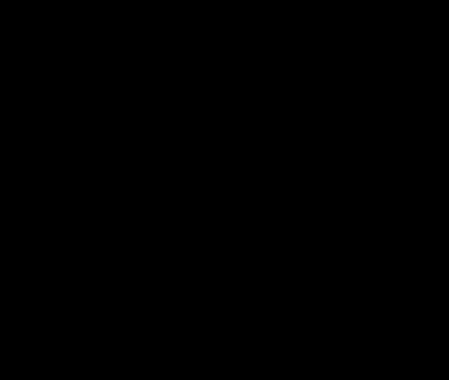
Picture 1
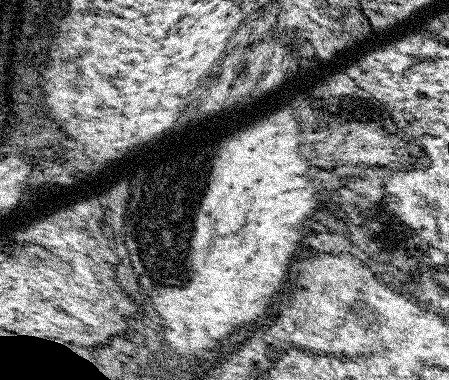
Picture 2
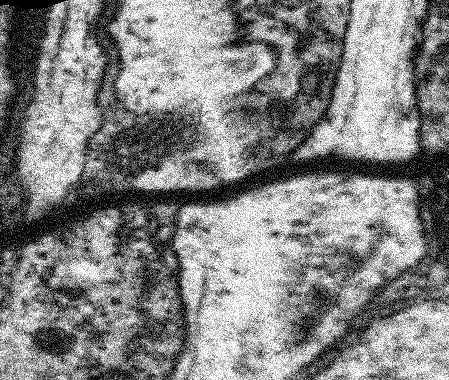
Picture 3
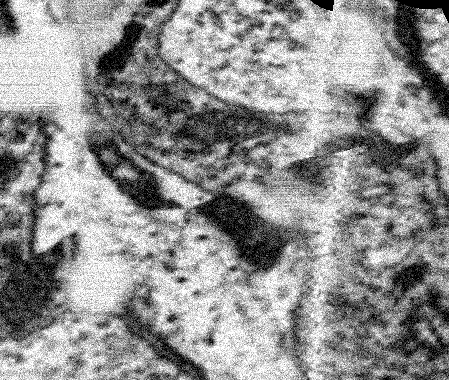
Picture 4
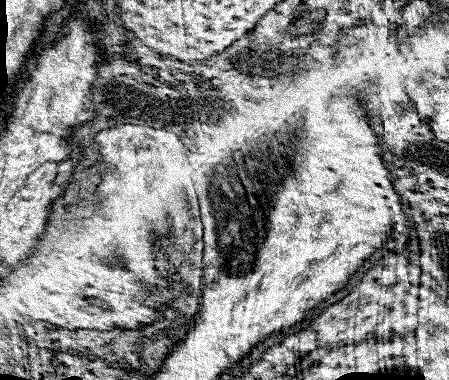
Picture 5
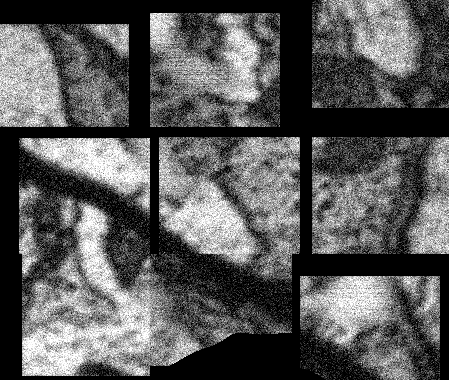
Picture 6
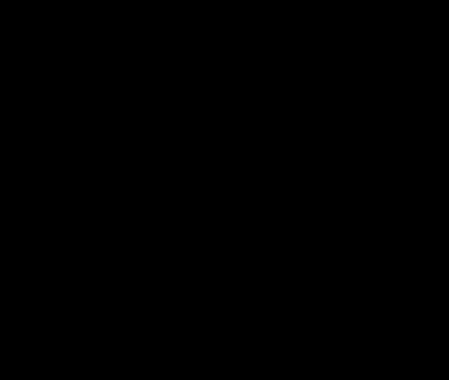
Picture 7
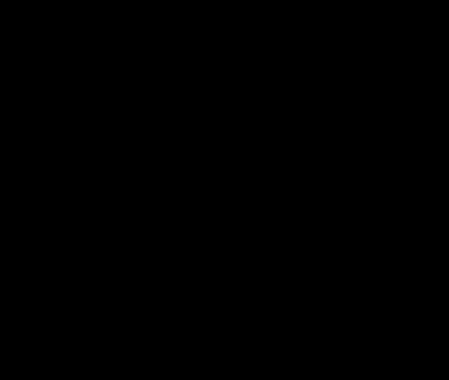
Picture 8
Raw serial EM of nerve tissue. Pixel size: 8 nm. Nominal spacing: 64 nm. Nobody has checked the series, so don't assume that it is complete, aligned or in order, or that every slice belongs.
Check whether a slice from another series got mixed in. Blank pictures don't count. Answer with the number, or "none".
none

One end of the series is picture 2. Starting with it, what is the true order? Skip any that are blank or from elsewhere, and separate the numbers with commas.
2, 5, 4, 3, 6

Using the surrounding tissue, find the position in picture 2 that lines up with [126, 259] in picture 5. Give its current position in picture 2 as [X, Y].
[70, 265]

